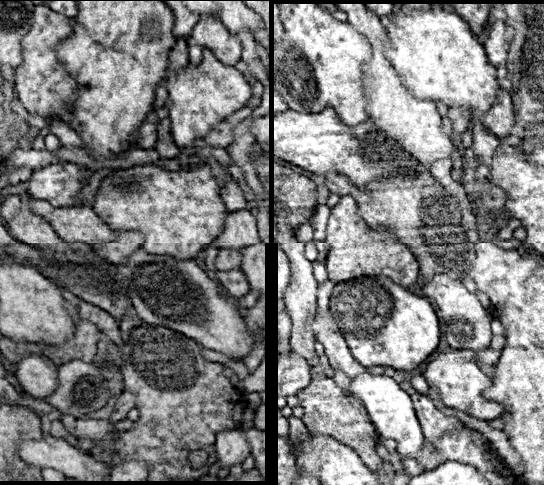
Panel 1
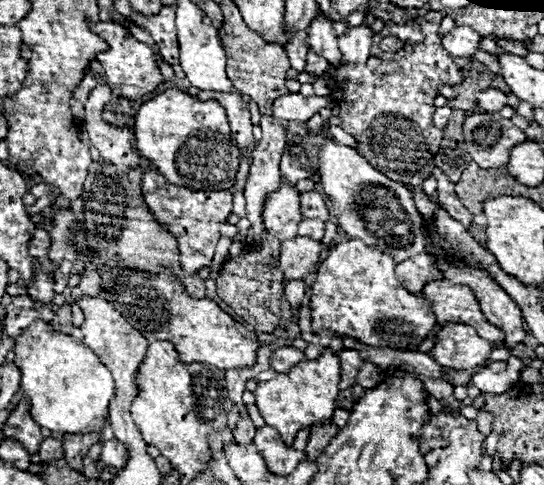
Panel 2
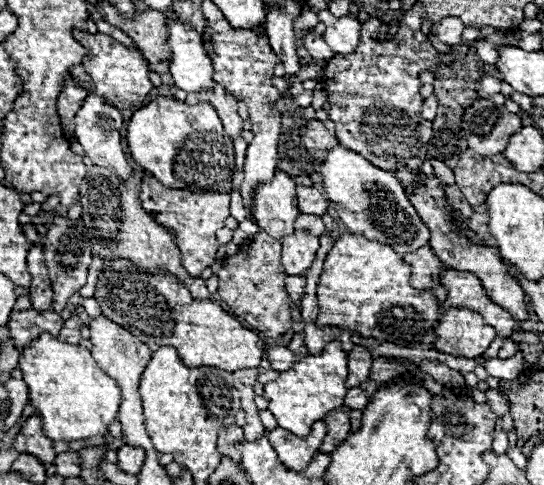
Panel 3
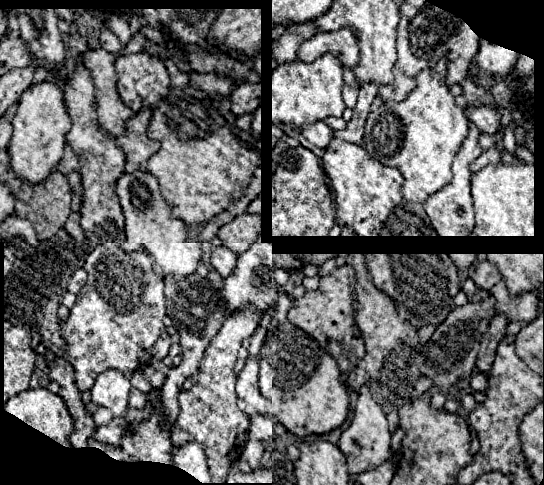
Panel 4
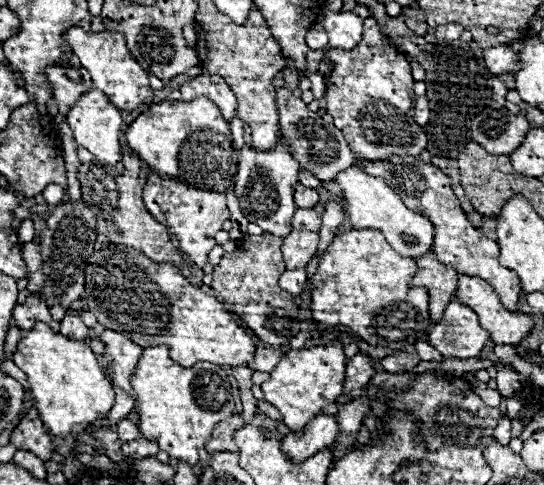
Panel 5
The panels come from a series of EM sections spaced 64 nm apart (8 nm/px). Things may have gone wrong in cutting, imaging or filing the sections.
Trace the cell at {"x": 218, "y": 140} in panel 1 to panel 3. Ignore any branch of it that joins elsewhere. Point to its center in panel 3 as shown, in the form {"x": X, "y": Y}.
{"x": 282, "y": 359}

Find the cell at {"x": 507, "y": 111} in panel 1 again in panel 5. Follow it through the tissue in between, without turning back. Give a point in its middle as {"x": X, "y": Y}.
{"x": 34, "y": 311}

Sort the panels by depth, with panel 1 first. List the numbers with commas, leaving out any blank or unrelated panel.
1, 2, 3, 4, 5

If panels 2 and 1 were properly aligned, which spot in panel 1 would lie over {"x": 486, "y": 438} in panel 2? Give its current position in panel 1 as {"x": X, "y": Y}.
{"x": 15, "y": 103}

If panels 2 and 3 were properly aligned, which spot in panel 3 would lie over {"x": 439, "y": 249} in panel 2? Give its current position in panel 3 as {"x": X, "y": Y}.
{"x": 439, "y": 238}

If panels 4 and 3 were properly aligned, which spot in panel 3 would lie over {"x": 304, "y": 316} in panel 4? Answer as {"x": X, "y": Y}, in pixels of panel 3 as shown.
{"x": 212, "y": 205}

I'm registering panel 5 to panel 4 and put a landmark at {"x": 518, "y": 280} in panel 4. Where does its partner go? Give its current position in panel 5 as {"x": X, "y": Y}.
{"x": 43, "y": 342}

